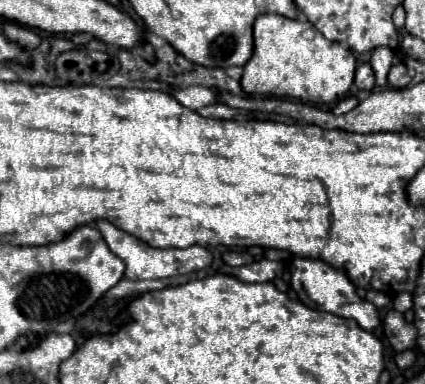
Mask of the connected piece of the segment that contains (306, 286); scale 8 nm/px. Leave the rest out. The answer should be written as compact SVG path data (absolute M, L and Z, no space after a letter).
M294 258L291 264L291 278L290 287L297 293L298 299L311 309L319 310L321 312L331 312L337 314L341 318L351 318L357 320L361 328L365 328L367 332L375 330L381 320L379 320L379 312L377 308L358 296L356 287L351 284L351 280L337 268L329 266L327 262L319 259L311 258Z

